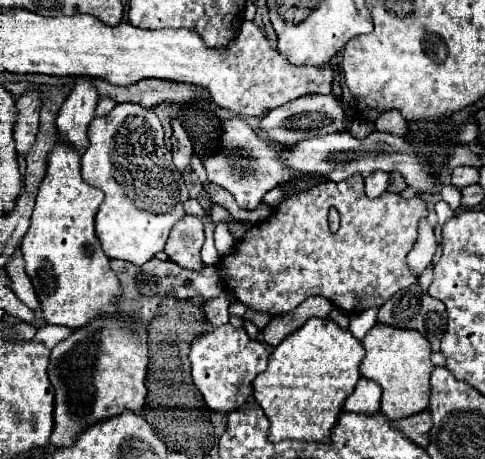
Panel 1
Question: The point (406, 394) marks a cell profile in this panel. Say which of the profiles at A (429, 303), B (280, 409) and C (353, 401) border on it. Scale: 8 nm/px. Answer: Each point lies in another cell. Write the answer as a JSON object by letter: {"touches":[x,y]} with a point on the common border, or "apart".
{"A":{"touches":[409,328]},"B":{"touches":[362,357]},"C":{"touches":[380,388]}}

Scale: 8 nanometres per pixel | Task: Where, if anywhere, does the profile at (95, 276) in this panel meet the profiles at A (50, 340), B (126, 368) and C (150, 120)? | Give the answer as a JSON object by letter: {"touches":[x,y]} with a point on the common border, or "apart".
{"A":{"touches":[60,325]},"B":{"touches":[102,316]},"C":{"touches":[98,207]}}

